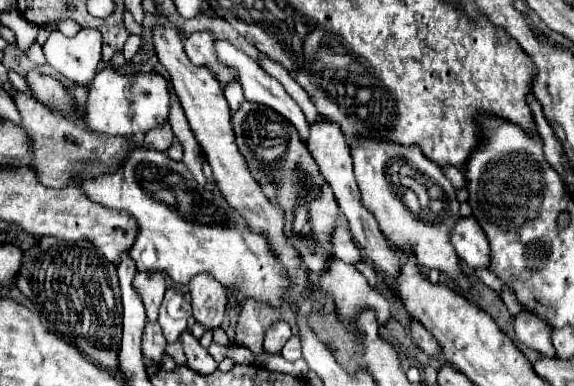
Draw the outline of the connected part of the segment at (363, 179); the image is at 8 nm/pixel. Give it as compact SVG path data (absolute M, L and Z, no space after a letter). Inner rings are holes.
M358 137L352 145L352 159L354 159L354 175L358 181L358 187L362 191L362 203L374 213L378 219L378 225L384 233L384 237L398 249L414 249L418 265L440 269L442 273L450 275L454 281L458 281L464 289L470 287L470 283L464 279L458 255L454 253L454 247L450 245L450 225L458 221L458 199L456 189L452 183L444 177L440 167L434 161L428 161L418 145L398 145L394 141L380 141L380 139L368 139ZM404 191L424 191L424 197L428 197L428 217L414 215L402 201ZM432 193L436 193L432 197Z

